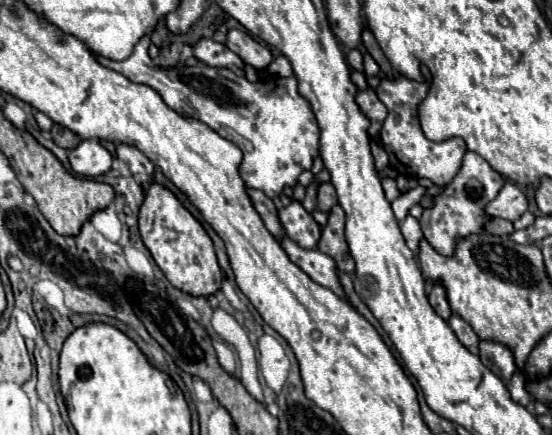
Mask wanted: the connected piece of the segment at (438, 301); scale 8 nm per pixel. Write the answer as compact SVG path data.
M434 285L434 287L428 289L428 301L430 301L430 305L436 309L436 313L438 313L444 321L450 319L452 311L450 311L450 305L448 305L448 301L446 301L446 293L444 293L444 289L442 289L440 285Z

